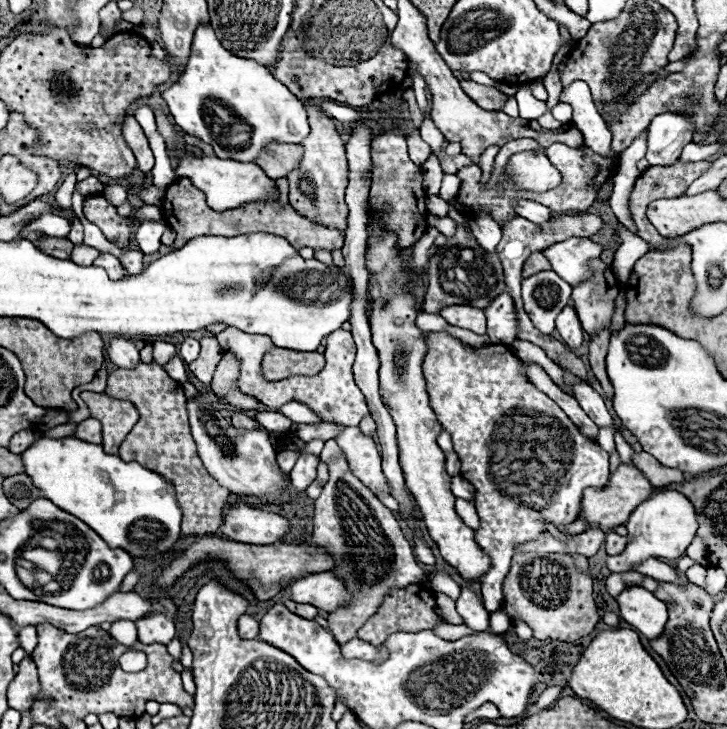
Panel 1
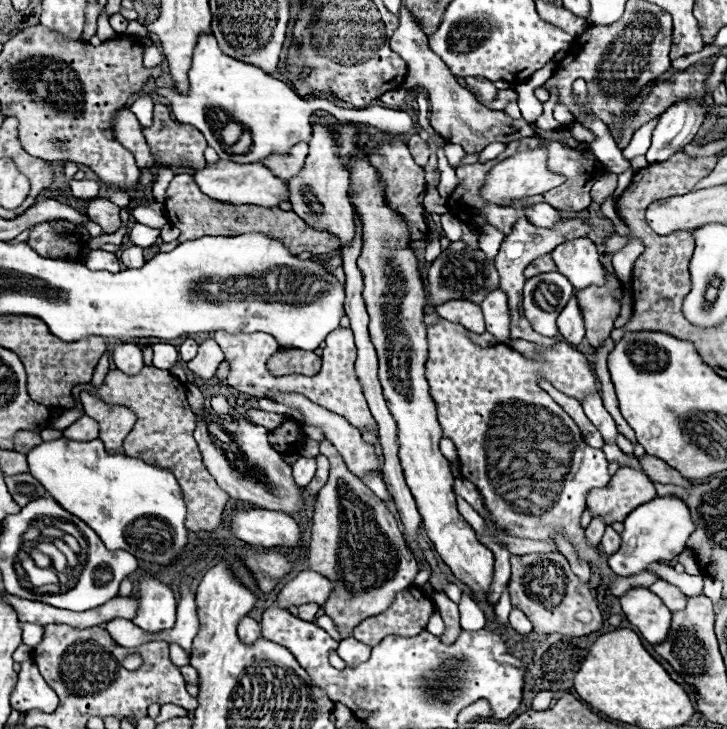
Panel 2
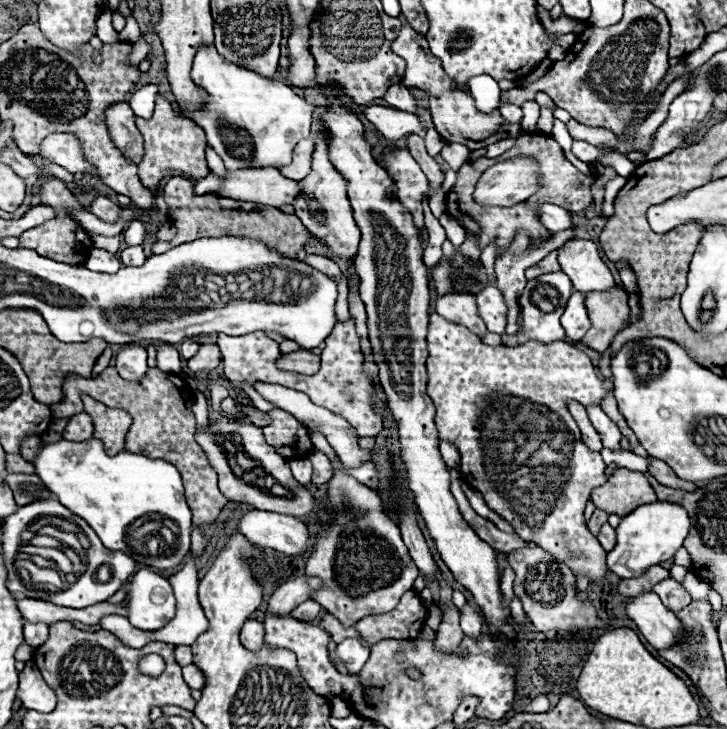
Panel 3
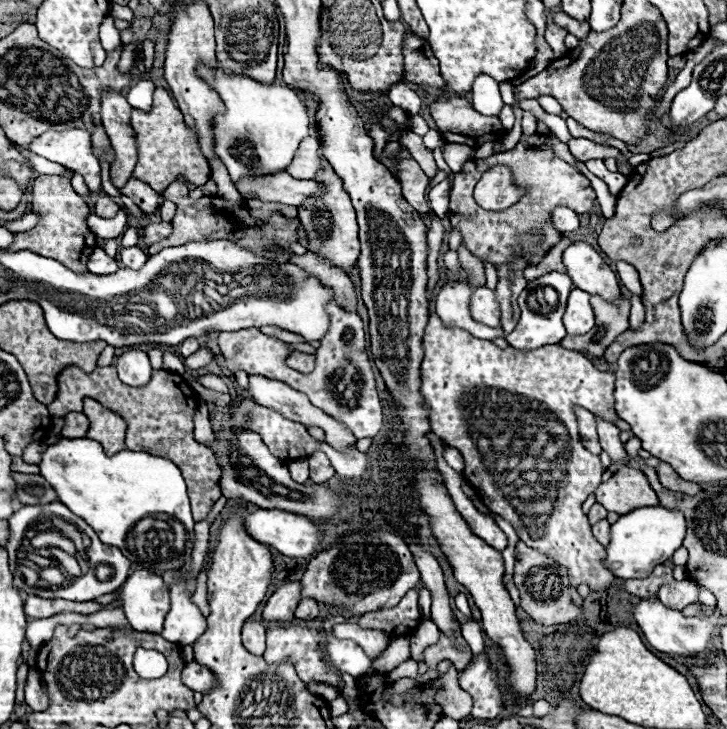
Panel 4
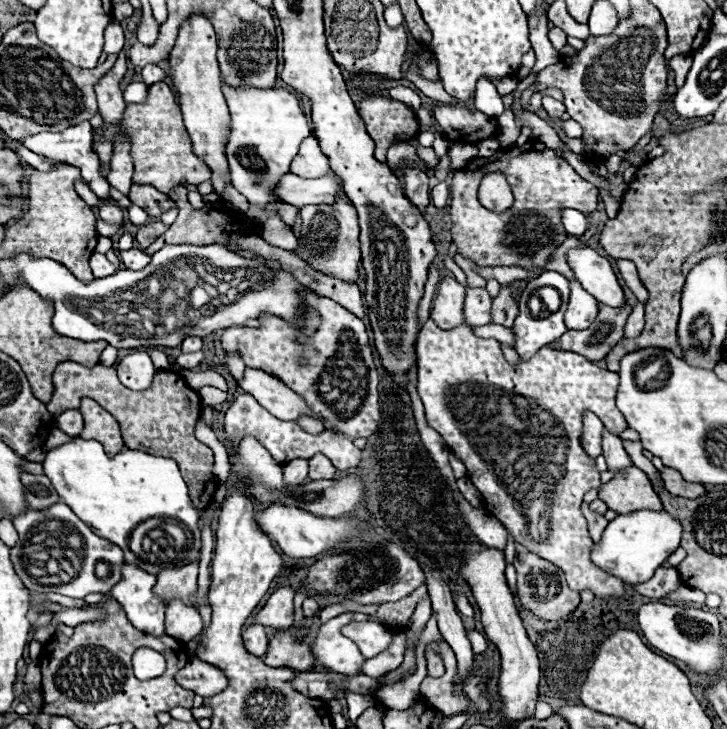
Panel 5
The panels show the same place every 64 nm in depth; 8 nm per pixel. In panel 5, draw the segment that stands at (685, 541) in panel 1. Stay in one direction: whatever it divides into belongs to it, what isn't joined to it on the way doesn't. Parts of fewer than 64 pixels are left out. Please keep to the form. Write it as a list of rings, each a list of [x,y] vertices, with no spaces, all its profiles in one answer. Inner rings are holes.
[[[640,510],[632,514],[618,514],[608,522],[602,538],[594,542],[590,552],[590,560],[610,576],[624,580],[626,584],[640,584],[652,578],[658,566],[666,562],[666,558],[680,546],[682,526],[678,520],[670,518],[668,512],[652,512]]]

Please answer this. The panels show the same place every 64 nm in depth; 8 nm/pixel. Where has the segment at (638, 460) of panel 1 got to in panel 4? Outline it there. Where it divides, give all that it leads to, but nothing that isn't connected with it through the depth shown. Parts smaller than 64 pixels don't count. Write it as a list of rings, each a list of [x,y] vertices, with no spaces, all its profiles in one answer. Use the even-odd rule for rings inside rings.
[[[660,464],[656,466],[656,472],[658,472],[658,478],[662,482],[664,488],[672,490],[672,492],[682,492],[682,494],[688,494],[688,496],[696,496],[702,488],[696,484],[696,482],[688,482],[688,480],[682,480],[668,464]]]

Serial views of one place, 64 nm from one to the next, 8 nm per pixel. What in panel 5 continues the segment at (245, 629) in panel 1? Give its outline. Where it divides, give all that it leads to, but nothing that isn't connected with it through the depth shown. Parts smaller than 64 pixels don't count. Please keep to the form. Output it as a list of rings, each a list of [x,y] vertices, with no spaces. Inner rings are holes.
[[[252,624],[250,628],[246,628],[242,632],[242,638],[244,638],[244,646],[250,654],[254,654],[254,656],[264,656],[266,654],[268,636],[266,636],[266,630],[260,624]]]

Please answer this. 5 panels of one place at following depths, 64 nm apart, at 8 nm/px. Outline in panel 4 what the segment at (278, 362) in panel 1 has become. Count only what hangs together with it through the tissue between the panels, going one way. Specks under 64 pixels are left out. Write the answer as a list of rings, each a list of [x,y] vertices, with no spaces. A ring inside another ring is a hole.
[[[292,352],[288,358],[288,366],[298,372],[312,372],[314,370],[314,356],[304,352]]]

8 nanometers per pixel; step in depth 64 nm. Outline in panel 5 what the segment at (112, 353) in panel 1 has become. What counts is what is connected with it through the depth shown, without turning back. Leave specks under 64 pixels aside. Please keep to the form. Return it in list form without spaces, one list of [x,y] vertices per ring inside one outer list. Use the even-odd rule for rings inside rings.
[[[134,352],[124,356],[116,364],[116,370],[120,382],[130,390],[146,390],[148,386],[152,386],[152,378],[156,374],[148,352]]]

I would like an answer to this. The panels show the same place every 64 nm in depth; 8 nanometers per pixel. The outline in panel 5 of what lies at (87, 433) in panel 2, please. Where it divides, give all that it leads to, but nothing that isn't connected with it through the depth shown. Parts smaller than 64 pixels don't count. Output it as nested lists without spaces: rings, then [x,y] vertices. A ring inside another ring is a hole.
[[[78,410],[62,412],[56,418],[56,422],[58,422],[58,428],[64,430],[66,434],[70,434],[70,436],[78,436],[82,432],[82,428],[84,428],[84,420],[82,420],[82,414]]]

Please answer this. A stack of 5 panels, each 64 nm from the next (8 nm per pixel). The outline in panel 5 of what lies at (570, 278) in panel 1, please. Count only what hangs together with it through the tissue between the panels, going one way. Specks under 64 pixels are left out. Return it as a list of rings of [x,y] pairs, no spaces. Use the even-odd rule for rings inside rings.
[[[574,248],[568,252],[568,264],[572,266],[582,288],[588,290],[588,294],[592,294],[598,302],[612,308],[626,306],[624,292],[608,258],[600,256],[592,248]]]

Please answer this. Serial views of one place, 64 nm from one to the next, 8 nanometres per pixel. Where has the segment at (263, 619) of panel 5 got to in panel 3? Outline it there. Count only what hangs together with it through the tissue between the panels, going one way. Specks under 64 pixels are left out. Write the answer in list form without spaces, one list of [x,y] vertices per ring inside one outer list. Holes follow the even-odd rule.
[[[306,576],[280,584],[268,600],[266,614],[290,614],[300,602],[308,600],[312,590],[318,586],[320,586],[318,578],[306,578]]]

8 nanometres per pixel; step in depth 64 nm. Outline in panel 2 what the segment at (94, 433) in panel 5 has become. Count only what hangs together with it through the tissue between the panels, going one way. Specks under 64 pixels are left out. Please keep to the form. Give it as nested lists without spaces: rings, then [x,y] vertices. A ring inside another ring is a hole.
[[[82,392],[80,400],[84,406],[84,412],[98,422],[98,426],[100,426],[98,438],[104,442],[106,452],[108,454],[120,454],[122,442],[136,422],[134,412],[128,410],[126,406],[106,404],[106,402],[90,396],[88,392]]]

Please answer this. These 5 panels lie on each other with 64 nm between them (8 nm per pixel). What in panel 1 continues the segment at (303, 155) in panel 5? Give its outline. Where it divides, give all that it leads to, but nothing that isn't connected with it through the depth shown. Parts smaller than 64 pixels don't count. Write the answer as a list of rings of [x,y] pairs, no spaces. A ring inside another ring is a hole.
[[[270,144],[254,162],[270,176],[270,178],[286,178],[298,164],[304,148],[300,144]]]

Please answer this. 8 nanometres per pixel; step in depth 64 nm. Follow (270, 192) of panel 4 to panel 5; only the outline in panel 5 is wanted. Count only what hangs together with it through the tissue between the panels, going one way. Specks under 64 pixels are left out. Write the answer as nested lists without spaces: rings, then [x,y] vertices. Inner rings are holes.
[[[286,174],[278,188],[276,194],[282,202],[292,204],[296,208],[308,206],[308,204],[334,204],[340,192],[340,182],[338,178],[332,176],[322,176],[322,178],[300,178],[296,174]]]

